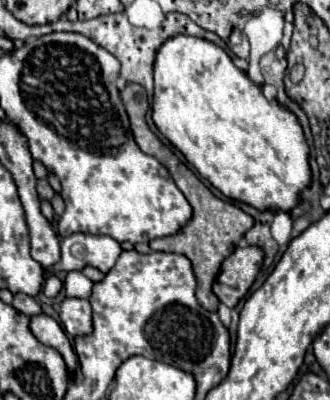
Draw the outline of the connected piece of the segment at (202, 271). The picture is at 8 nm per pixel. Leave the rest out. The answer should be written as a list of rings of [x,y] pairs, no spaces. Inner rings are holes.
[[[127,84],[125,90],[121,92],[121,98],[123,98],[123,104],[127,108],[127,114],[129,114],[129,120],[131,120],[131,130],[133,130],[133,136],[135,136],[135,142],[139,144],[139,148],[145,152],[145,154],[151,154],[155,156],[167,170],[169,174],[173,176],[177,188],[185,194],[185,198],[189,200],[189,204],[193,206],[193,218],[191,222],[187,222],[179,234],[173,234],[173,236],[167,236],[167,238],[157,238],[157,240],[151,240],[149,246],[153,250],[159,250],[159,252],[177,252],[177,254],[183,254],[191,260],[193,264],[193,272],[195,272],[195,278],[197,278],[197,300],[199,304],[209,310],[209,312],[215,312],[217,306],[219,306],[219,300],[217,296],[213,294],[211,290],[211,284],[215,280],[215,276],[219,274],[219,268],[221,268],[221,262],[235,250],[237,242],[243,238],[243,234],[251,228],[253,224],[253,218],[249,214],[245,214],[241,208],[237,208],[235,204],[231,202],[225,202],[217,196],[213,196],[213,192],[187,168],[179,162],[179,158],[149,130],[147,122],[145,122],[145,114],[147,114],[147,108],[149,108],[149,102],[147,102],[147,92],[143,86],[139,84]]]

